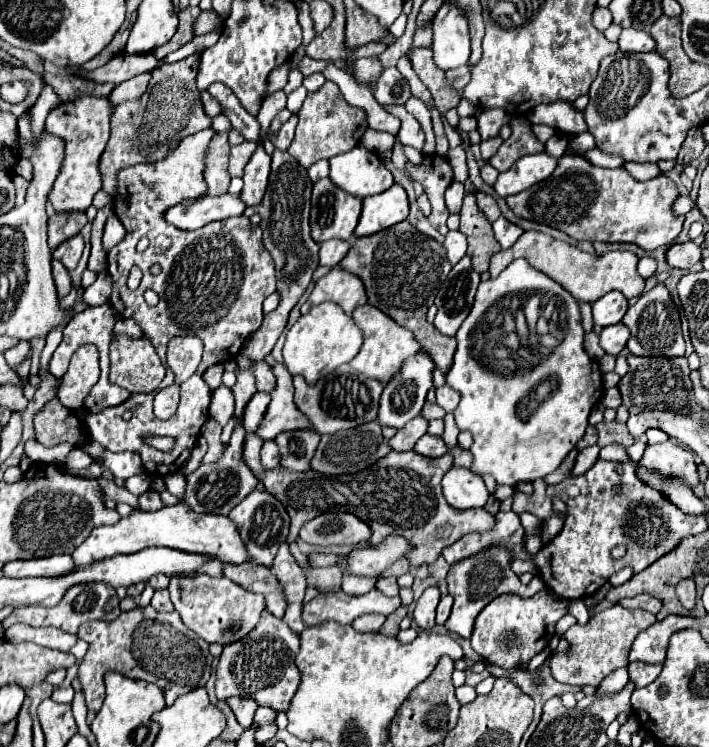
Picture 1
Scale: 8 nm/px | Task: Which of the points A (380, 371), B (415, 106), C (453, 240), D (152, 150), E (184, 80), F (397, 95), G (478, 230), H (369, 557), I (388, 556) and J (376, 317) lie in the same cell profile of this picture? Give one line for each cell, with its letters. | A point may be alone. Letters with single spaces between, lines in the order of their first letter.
A J
B
C
D E
F
G
H I

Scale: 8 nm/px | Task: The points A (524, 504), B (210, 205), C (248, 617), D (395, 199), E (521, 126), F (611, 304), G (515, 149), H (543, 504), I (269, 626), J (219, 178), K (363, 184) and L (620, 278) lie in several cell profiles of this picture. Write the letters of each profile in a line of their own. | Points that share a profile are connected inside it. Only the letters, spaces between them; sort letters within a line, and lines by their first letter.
A H
B
C
D
E G
F
I
J
K
L

